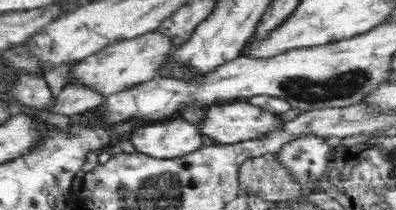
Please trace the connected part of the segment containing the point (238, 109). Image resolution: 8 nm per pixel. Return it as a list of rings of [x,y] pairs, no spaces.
[[[235,100],[205,107],[205,115],[198,121],[197,130],[214,144],[229,145],[258,138],[283,122],[278,115]]]

